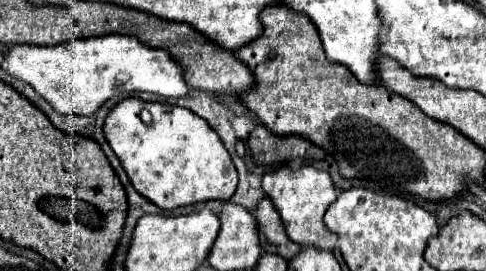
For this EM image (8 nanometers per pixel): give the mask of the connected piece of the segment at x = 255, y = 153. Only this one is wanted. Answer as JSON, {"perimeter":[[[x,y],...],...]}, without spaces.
{"perimeter":[[[257,126],[247,138],[249,152],[257,166],[269,166],[277,162],[287,162],[289,158],[311,158],[323,160],[325,152],[299,136],[277,136],[265,126]]]}

